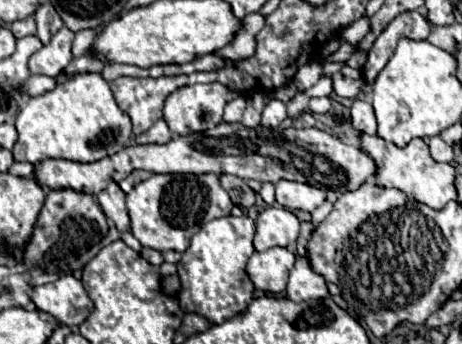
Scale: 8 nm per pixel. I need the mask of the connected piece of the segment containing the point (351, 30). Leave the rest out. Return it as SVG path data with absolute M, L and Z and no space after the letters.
M360 17L348 29L344 29L344 39L350 45L354 45L354 43L358 43L358 39L362 39L362 35L366 35L366 31L368 31L368 17Z

